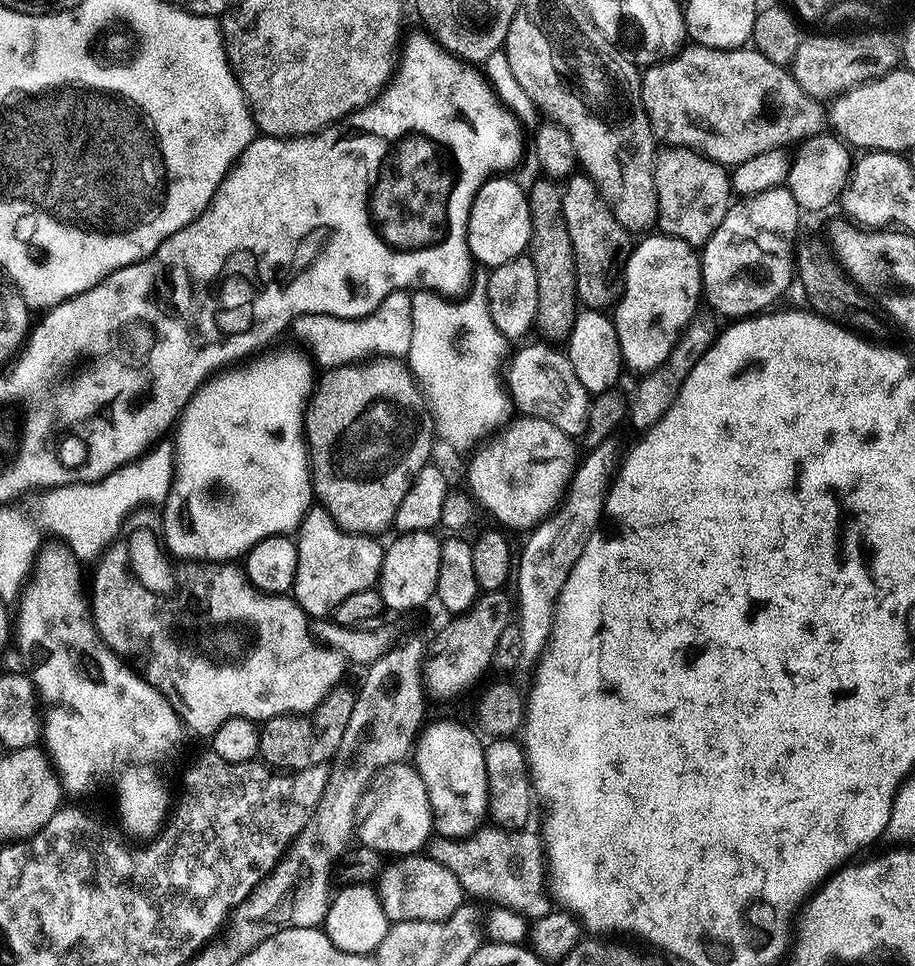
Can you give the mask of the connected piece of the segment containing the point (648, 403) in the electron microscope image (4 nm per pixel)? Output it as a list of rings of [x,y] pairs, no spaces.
[[[703,314],[697,315],[685,328],[679,343],[676,344],[675,350],[663,367],[656,368],[652,373],[637,379],[640,381],[637,382],[636,389],[633,390],[632,396],[627,397],[628,414],[626,417],[627,423],[629,425],[632,423],[637,428],[637,433],[643,434],[654,427],[662,418],[662,414],[666,414],[666,410],[674,406],[674,398],[678,398],[678,390],[682,382],[686,382],[686,374],[694,370],[698,358],[711,346],[717,335],[718,328],[715,328]]]

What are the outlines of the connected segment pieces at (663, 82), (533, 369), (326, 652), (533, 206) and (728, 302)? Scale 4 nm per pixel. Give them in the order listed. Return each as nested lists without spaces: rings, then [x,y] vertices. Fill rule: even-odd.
[[[695,42],[689,43],[681,48],[675,56],[670,56],[667,60],[660,60],[657,64],[647,65],[643,69],[640,78],[640,97],[642,98],[642,106],[648,115],[652,132],[661,145],[688,148],[689,151],[697,152],[699,156],[704,156],[707,160],[713,160],[715,164],[725,166],[741,164],[746,162],[746,158],[754,158],[754,154],[766,154],[766,150],[774,150],[775,148],[787,149],[789,146],[795,146],[801,140],[805,140],[807,136],[821,135],[823,128],[820,127],[825,127],[826,124],[826,112],[822,107],[821,101],[815,96],[806,94],[806,90],[802,90],[802,86],[798,86],[798,82],[785,65],[770,62],[770,58],[766,58],[751,46],[743,48],[707,48]]]
[[[548,342],[539,343],[520,346],[525,348],[518,349],[514,354],[512,352],[503,369],[502,384],[511,407],[515,411],[517,408],[520,416],[542,418],[558,426],[558,430],[562,430],[570,438],[583,437],[590,394],[582,386],[582,382],[578,382],[578,374],[574,374],[574,366],[570,366],[567,351],[560,349],[559,352],[556,349],[559,347]]]
[[[148,528],[127,529],[128,541],[125,544],[115,543],[107,549],[103,558],[99,561],[100,569],[96,572],[96,593],[90,596],[92,621],[96,624],[98,634],[103,638],[104,645],[121,658],[137,656],[140,659],[138,671],[154,690],[158,690],[174,706],[174,710],[180,715],[180,723],[189,733],[196,736],[210,738],[216,733],[224,722],[230,722],[232,718],[241,716],[246,720],[263,722],[275,716],[287,716],[289,714],[312,714],[324,703],[324,700],[332,695],[339,680],[344,676],[346,661],[342,654],[323,647],[316,643],[310,629],[310,617],[308,617],[291,595],[267,594],[260,592],[248,581],[243,567],[232,562],[214,564],[211,562],[173,562],[169,553],[162,547],[162,540]]]
[[[539,178],[527,185],[528,205],[532,219],[532,243],[530,255],[534,270],[538,270],[538,310],[535,327],[545,341],[567,341],[578,311],[576,294],[576,263],[570,246],[570,230],[566,230],[566,218],[562,214],[562,188],[555,179]]]
[[[787,186],[740,198],[729,208],[722,226],[702,245],[702,300],[720,316],[747,318],[767,312],[794,284],[794,243],[802,210]]]

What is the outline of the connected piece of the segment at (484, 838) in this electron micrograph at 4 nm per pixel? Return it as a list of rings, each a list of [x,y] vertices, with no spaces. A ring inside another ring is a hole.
[[[485,826],[463,840],[448,840],[445,836],[437,835],[428,841],[426,855],[428,859],[446,866],[446,870],[458,878],[469,897],[497,900],[497,905],[521,912],[529,922],[540,920],[554,910],[544,841],[537,833],[535,836],[532,830]]]

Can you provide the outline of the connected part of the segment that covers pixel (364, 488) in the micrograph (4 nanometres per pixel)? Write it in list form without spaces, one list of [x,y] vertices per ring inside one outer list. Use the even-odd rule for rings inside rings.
[[[373,356],[358,360],[350,364],[343,364],[337,368],[327,369],[325,376],[315,382],[314,391],[311,393],[310,403],[302,423],[304,440],[308,445],[308,470],[312,473],[312,491],[319,507],[324,508],[334,518],[336,525],[346,532],[361,534],[380,534],[387,528],[393,527],[392,519],[398,514],[398,506],[402,506],[402,498],[406,498],[406,490],[414,482],[418,470],[422,470],[433,459],[432,447],[438,444],[436,424],[433,420],[432,410],[426,399],[417,378],[403,359],[394,356]]]

